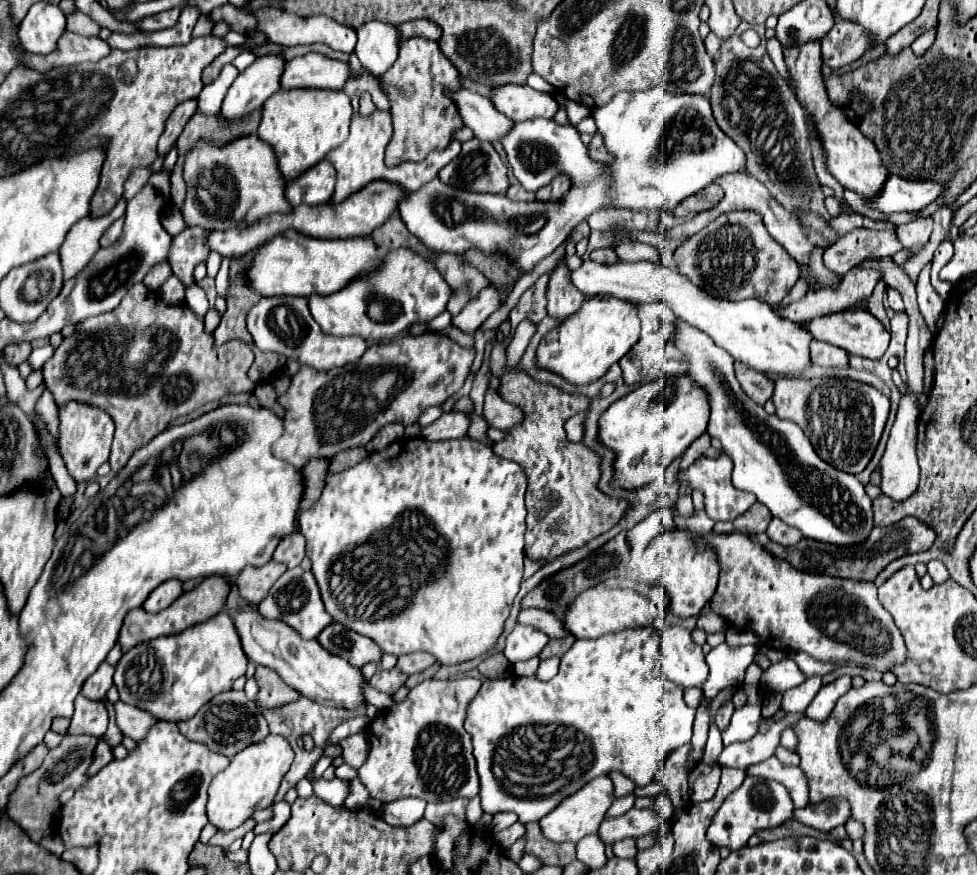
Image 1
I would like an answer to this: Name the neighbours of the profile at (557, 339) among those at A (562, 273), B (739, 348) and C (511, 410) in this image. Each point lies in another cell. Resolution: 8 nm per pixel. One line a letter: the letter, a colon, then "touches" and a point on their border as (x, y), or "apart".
A: touches (574, 311)
B: touches (613, 295)
C: apart

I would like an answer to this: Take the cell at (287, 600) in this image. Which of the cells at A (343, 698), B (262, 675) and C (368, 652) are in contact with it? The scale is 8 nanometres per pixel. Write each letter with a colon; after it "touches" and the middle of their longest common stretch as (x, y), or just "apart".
A: touches (285, 623)
B: apart
C: touches (322, 629)

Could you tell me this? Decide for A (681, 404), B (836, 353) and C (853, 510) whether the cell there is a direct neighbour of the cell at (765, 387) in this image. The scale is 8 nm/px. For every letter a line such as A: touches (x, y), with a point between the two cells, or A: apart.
A: apart
B: apart
C: touches (742, 387)

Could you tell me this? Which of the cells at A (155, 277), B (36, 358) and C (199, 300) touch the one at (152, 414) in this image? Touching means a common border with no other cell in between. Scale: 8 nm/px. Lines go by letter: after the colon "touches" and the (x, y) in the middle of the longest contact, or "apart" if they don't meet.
A: touches (149, 288)
B: touches (48, 359)
C: touches (192, 311)

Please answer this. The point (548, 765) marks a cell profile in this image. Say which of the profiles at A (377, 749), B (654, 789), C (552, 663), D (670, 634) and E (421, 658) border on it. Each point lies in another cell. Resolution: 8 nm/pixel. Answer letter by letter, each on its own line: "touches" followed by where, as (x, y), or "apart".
A: touches (472, 741)
B: touches (645, 785)
C: touches (552, 677)
D: touches (661, 666)
E: apart

